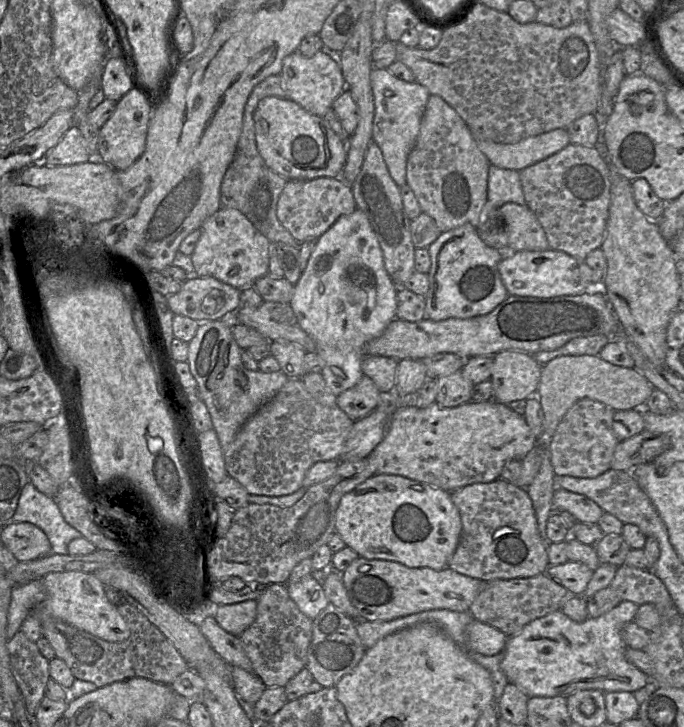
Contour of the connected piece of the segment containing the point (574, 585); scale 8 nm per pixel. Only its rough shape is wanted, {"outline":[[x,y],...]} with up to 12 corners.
{"outline":[[581,562],[550,565],[545,574],[570,595],[583,595],[594,571]]}

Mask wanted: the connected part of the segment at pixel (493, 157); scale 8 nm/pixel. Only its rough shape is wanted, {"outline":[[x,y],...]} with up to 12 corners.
{"outline":[[566,129],[517,143],[476,140],[488,162],[520,171],[570,143]]}

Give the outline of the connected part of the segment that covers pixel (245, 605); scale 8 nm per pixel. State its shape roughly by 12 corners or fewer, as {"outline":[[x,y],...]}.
{"outline":[[256,600],[217,605],[215,620],[240,636],[256,618]]}

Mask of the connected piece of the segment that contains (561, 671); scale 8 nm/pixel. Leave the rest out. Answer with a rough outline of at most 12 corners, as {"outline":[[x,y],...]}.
{"outline":[[622,600],[576,622],[553,611],[509,636],[501,670],[528,698],[635,692]]}

